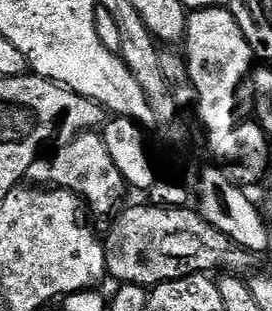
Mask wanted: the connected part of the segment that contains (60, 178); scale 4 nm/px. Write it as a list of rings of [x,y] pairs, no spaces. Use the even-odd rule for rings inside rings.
[[[99,133],[79,135],[72,143],[66,143],[64,147],[58,148],[54,153],[39,158],[27,170],[27,179],[35,185],[46,185],[51,189],[71,191],[79,196],[86,206],[88,203],[93,210],[100,211],[103,215],[109,214],[108,216],[120,206],[118,203],[122,201],[123,191],[125,192],[121,169],[117,169],[117,165],[113,165],[113,157],[109,157],[109,149],[105,149],[105,141],[102,134]]]

